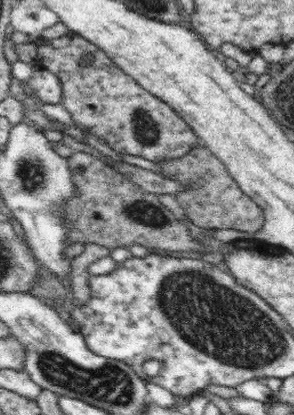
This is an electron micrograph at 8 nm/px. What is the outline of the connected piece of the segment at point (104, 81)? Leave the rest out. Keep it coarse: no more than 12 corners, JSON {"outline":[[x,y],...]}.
{"outline":[[74,34],[36,43],[77,127],[162,162],[201,144]]}

